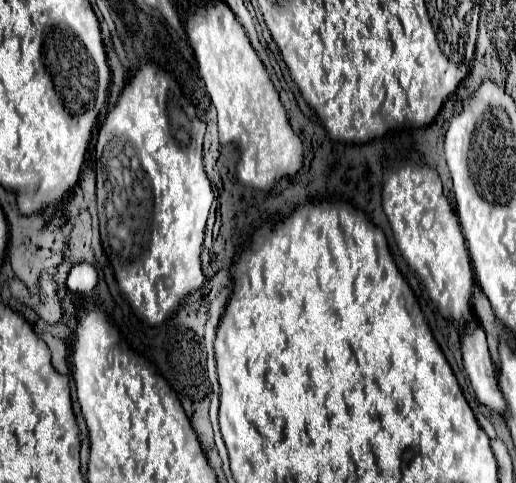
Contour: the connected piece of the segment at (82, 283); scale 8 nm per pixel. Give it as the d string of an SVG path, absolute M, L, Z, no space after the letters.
M83 262L83 264L75 264L71 268L69 278L67 278L67 286L73 292L77 292L77 294L81 294L81 296L87 298L93 292L95 284L97 284L97 270L91 264Z

